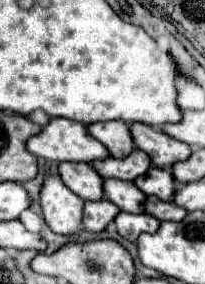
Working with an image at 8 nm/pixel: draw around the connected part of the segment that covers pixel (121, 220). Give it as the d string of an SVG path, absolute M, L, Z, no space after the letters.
M120 212L116 216L116 226L118 226L118 234L130 242L136 242L140 234L148 232L148 234L154 234L158 228L160 228L160 220L156 220L154 216L150 214L124 214Z

